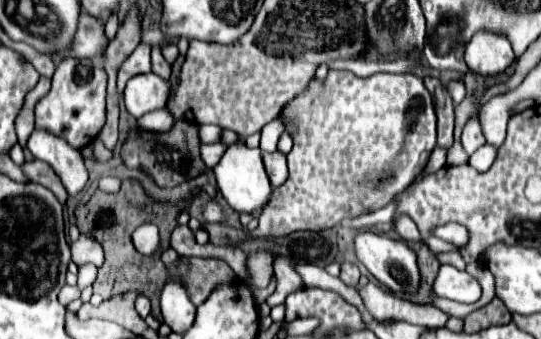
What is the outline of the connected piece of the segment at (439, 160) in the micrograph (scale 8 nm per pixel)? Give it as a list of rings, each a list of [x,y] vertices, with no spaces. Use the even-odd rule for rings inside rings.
[[[435,147],[433,149],[433,153],[431,153],[431,157],[429,157],[429,161],[427,161],[427,167],[415,177],[415,181],[413,183],[417,183],[421,177],[427,177],[429,173],[435,173],[439,167],[443,167],[445,165],[445,149],[441,149],[441,147]]]

